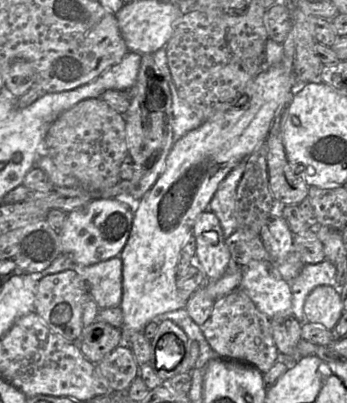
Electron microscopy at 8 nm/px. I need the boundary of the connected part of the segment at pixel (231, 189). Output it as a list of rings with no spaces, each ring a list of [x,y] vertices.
[[[243,160],[223,179],[208,206],[208,210],[218,217],[225,240],[238,229],[235,218],[235,199],[245,168],[246,160]]]

